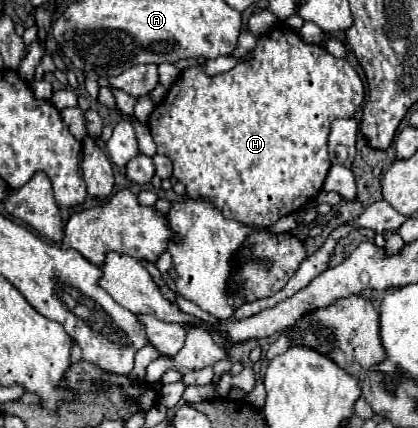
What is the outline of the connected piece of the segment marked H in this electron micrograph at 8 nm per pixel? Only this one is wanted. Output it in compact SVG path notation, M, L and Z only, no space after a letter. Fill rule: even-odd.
M279 22L269 34L261 36L261 40L257 42L257 46L253 50L253 58L249 62L237 64L233 70L217 74L217 76L207 76L197 66L191 66L191 68L183 70L181 76L177 78L177 82L171 86L167 98L149 116L149 130L151 130L153 140L157 144L157 154L163 154L163 156L171 158L173 176L187 186L187 196L191 196L191 198L207 196L223 212L225 218L237 220L237 222L247 224L247 226L267 228L267 226L275 224L279 218L299 212L303 206L307 206L309 202L313 202L317 198L317 194L321 192L323 182L327 178L327 172L331 168L331 160L329 160L329 152L327 152L329 124L335 118L351 118L355 114L355 108L363 102L363 96L365 96L363 82L361 82L359 74L349 66L347 60L337 58L337 56L329 54L327 50L321 50L317 44L305 44L297 36L297 32L293 32L283 22Z

